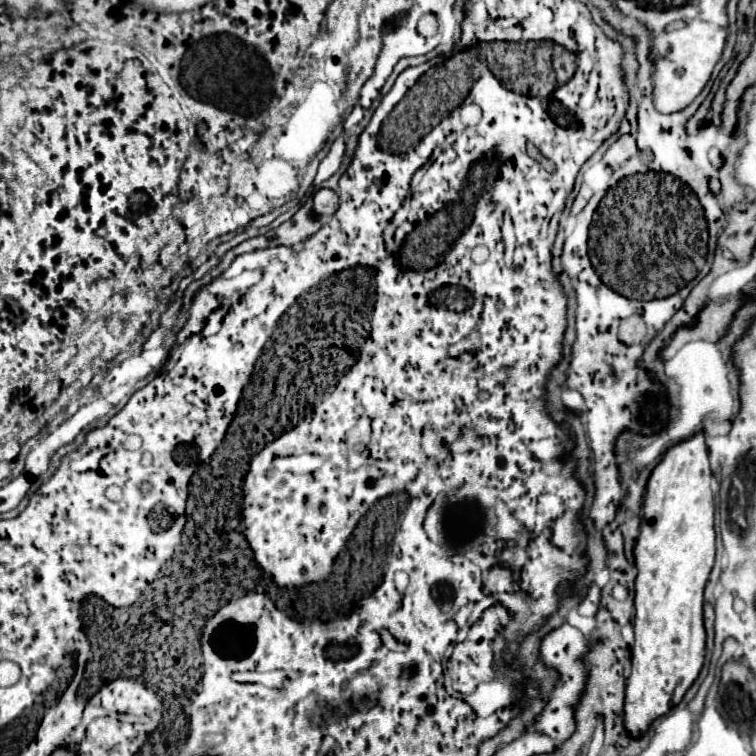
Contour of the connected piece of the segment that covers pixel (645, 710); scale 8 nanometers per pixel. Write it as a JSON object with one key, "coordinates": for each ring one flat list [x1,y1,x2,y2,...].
{"coordinates":[[697,433,691,439,671,447,663,461,653,469,649,483,647,483,647,493,645,493,645,503,643,503,643,519,641,519,641,533,635,545,635,565,639,569,639,575,635,579,635,617,633,617,633,629,635,629,635,645,631,649,631,675,627,679,627,689,625,689,625,725,629,733,645,733,649,725,659,719,661,715,667,715,687,693,687,689,693,685,697,679,703,659,705,659,705,627,703,627,703,591,707,577,713,569,715,561,715,531,713,531,713,493,711,493,711,469,709,469,709,455,705,447,705,435]]}

